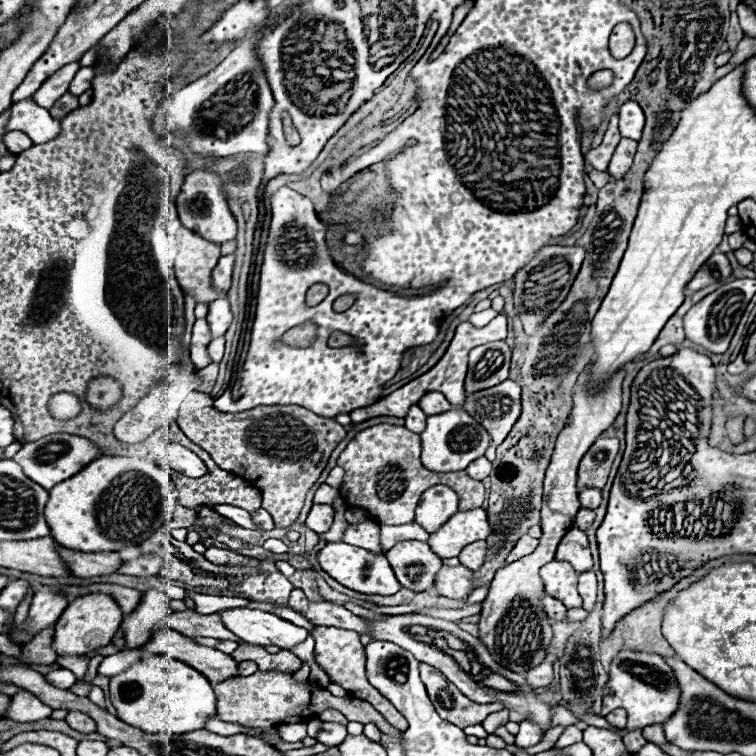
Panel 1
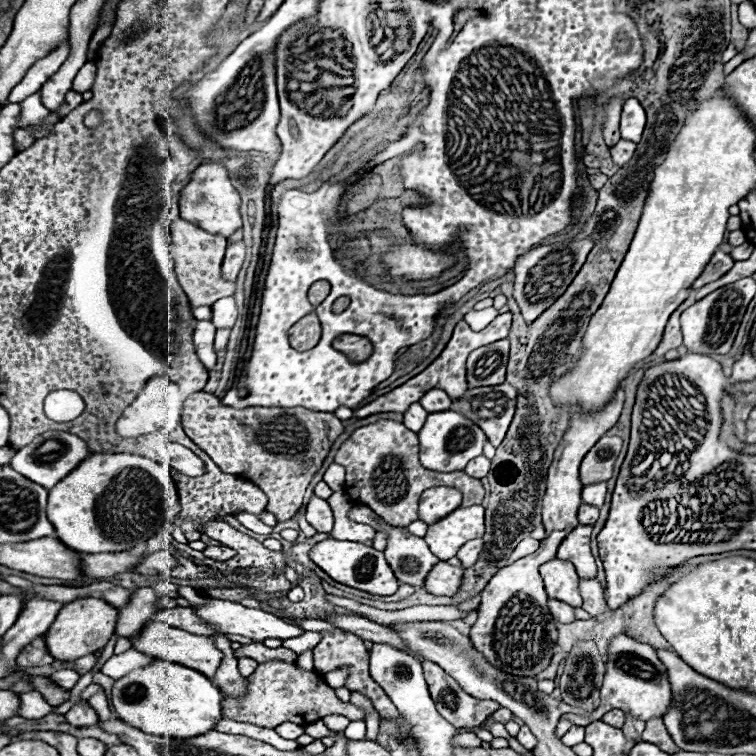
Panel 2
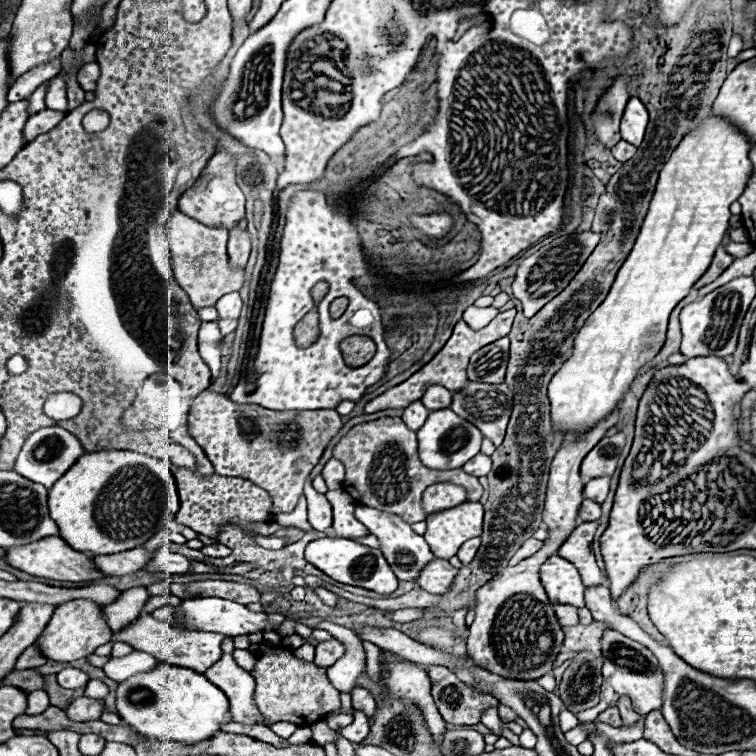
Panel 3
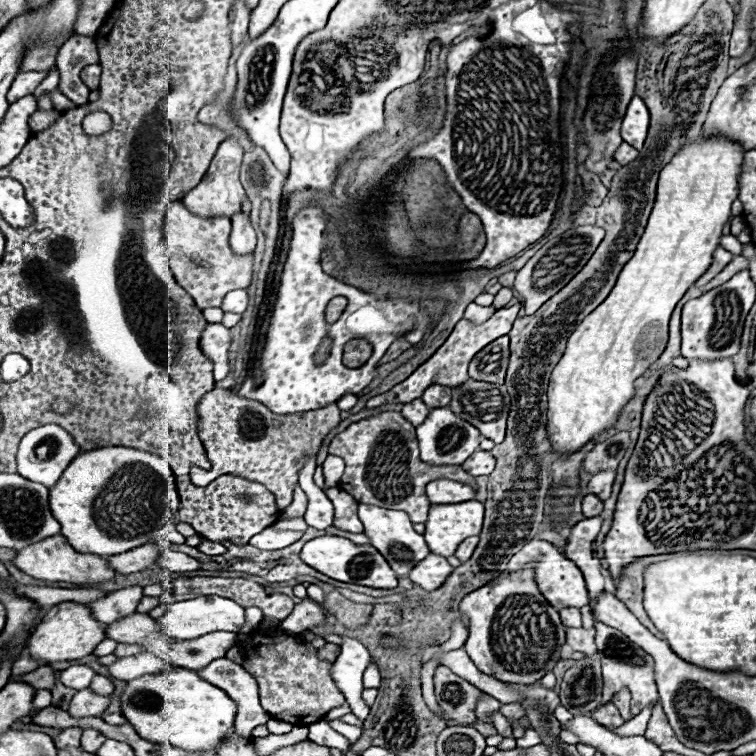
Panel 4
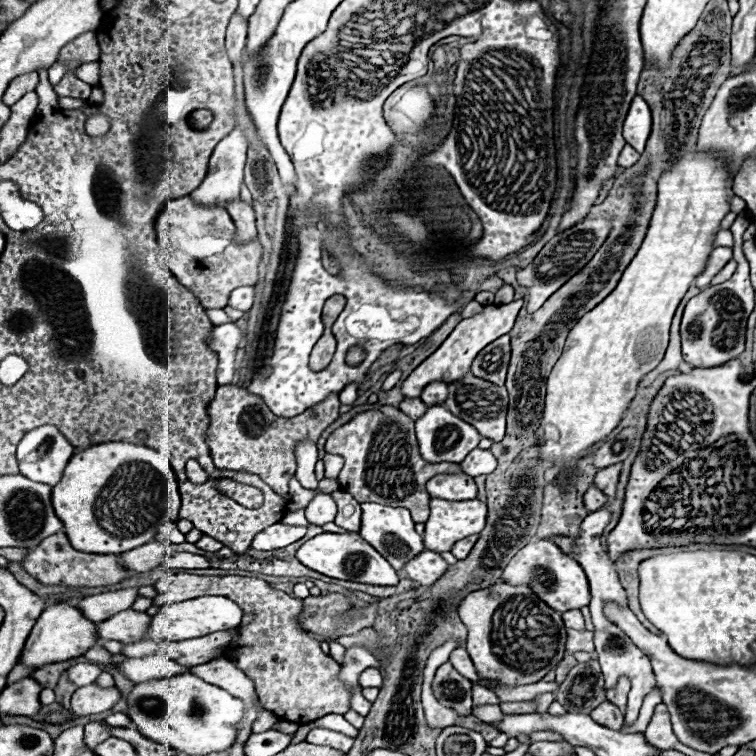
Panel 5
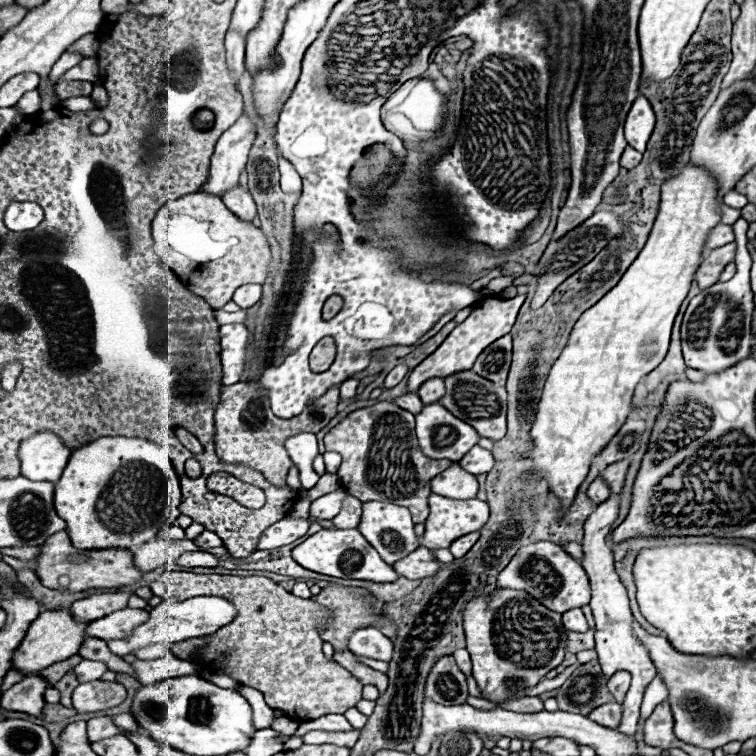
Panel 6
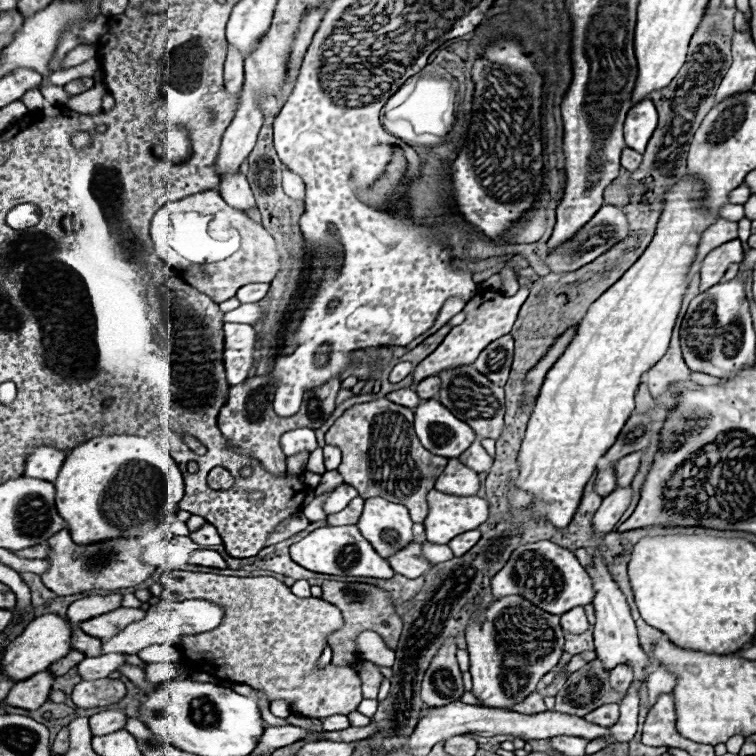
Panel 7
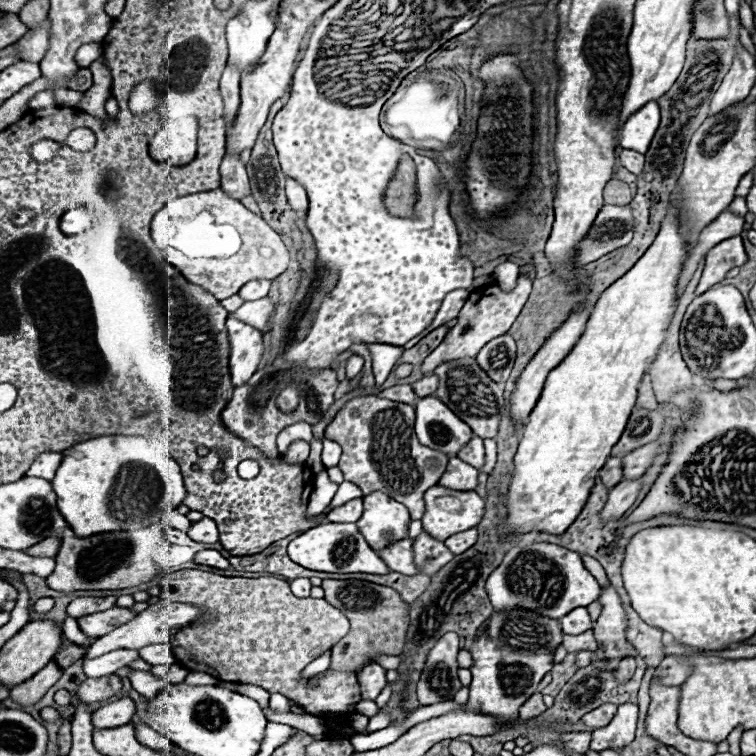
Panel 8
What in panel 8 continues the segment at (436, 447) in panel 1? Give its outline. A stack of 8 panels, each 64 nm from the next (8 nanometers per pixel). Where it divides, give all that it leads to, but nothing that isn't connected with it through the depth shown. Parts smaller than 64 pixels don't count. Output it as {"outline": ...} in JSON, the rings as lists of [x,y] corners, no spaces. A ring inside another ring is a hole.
{"outline":[[[420,398],[416,404],[416,436],[424,446],[432,450],[456,456],[458,450],[468,444],[472,430],[440,402],[440,398]]]}

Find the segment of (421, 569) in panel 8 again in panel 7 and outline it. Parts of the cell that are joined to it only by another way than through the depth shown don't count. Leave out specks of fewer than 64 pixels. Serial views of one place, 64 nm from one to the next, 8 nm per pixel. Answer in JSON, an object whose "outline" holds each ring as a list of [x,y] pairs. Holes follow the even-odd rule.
{"outline":[[[424,540],[422,542],[422,558],[426,558],[432,566],[436,566],[436,564],[452,560],[454,554],[452,554],[452,550],[448,550],[446,544],[432,544],[432,542]]]}

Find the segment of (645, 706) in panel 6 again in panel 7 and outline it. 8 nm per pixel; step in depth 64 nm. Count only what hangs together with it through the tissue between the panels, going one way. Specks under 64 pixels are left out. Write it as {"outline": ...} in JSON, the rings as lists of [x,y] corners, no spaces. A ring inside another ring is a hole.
{"outline":[[[658,666],[650,676],[648,676],[648,698],[650,698],[650,706],[654,704],[656,696],[660,692],[670,692],[674,688],[674,674],[668,672],[664,666]]]}

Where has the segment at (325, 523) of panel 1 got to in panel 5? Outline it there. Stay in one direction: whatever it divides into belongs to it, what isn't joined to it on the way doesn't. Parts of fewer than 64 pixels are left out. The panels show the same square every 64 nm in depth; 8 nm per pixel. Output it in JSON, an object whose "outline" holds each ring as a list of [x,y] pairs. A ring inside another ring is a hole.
{"outline":[[[302,440],[294,446],[294,456],[296,456],[296,478],[300,484],[310,490],[316,490],[318,480],[314,476],[314,464],[318,460],[318,450],[312,440]],[[318,494],[314,500],[306,506],[306,518],[310,524],[326,524],[332,522],[336,516],[336,502],[330,494]]]}

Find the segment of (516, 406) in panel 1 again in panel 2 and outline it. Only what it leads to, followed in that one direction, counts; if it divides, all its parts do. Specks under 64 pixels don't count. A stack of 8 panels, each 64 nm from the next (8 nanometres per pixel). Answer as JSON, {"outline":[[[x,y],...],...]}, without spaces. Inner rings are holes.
{"outline":[[[508,382],[468,388],[462,398],[452,402],[452,410],[476,422],[488,440],[500,446],[516,410],[516,388]]]}

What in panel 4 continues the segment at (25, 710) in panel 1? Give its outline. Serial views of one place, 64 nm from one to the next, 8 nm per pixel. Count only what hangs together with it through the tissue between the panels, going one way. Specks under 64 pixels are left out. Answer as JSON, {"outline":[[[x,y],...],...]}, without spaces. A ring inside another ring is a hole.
{"outline":[[[36,690],[36,696],[34,696],[34,710],[48,708],[50,704],[52,704],[52,694],[50,694],[50,690]]]}

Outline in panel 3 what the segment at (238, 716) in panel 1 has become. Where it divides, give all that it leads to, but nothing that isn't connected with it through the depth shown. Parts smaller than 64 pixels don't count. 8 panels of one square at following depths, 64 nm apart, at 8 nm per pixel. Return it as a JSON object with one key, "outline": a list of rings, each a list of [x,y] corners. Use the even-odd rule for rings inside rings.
{"outline":[[[272,646],[272,652],[256,656],[256,666],[250,670],[256,680],[256,706],[264,718],[264,726],[274,722],[292,722],[296,726],[310,726],[322,720],[328,712],[340,710],[340,692],[330,684],[326,668],[314,662],[304,662],[294,656],[292,648]]]}

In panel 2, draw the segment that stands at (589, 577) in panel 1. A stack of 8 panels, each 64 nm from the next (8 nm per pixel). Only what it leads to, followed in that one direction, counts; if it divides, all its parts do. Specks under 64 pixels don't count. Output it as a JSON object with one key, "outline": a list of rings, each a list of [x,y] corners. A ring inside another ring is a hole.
{"outline":[[[580,580],[580,592],[584,598],[584,610],[592,614],[592,618],[600,618],[604,612],[608,612],[606,604],[606,592],[600,586],[598,580]]]}

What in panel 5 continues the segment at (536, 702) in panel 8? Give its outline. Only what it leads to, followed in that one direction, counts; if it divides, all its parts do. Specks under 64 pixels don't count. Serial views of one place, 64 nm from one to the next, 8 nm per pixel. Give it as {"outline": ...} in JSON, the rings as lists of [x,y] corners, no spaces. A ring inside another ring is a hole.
{"outline":[[[500,702],[504,714],[532,714],[536,710],[536,702]]]}

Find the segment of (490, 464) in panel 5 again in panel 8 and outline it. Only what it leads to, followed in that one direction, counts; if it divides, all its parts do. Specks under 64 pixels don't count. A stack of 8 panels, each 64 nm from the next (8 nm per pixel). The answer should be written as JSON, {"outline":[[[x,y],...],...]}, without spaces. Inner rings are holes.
{"outline":[[[474,436],[474,438],[458,452],[458,458],[464,460],[464,462],[468,462],[468,464],[472,464],[472,466],[476,466],[476,468],[484,466],[484,444],[482,444],[482,440],[480,440],[478,436]]]}

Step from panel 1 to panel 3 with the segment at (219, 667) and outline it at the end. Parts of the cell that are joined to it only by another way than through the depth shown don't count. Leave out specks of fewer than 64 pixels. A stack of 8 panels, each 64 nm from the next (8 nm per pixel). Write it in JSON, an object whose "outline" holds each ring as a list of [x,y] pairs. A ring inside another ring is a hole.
{"outline":[[[144,614],[140,618],[136,618],[132,624],[128,624],[126,628],[114,632],[112,640],[120,640],[120,642],[130,644],[136,650],[144,650],[144,652],[152,654],[154,658],[158,658],[160,662],[172,662],[176,666],[184,666],[184,668],[190,668],[190,670],[196,670],[196,672],[206,672],[214,662],[220,660],[220,656],[222,656],[220,646],[226,640],[226,636],[216,634],[216,632],[180,634],[170,624],[156,620],[152,614]]]}

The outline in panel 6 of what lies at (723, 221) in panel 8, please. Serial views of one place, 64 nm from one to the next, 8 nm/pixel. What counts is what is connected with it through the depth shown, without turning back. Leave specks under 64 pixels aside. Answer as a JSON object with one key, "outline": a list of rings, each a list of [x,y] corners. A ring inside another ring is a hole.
{"outline":[[[718,224],[716,230],[708,232],[708,240],[704,244],[704,250],[714,250],[714,248],[720,248],[724,244],[730,244],[734,242],[734,230],[730,224]]]}

